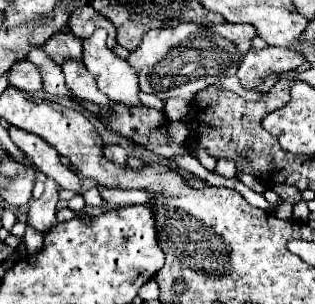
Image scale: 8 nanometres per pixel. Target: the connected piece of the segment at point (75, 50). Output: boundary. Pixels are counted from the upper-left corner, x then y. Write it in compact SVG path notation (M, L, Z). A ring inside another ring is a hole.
M59 31L55 37L47 39L43 49L47 51L47 55L61 65L63 59L81 59L83 57L83 45L81 39L77 39L75 35L71 35L69 31Z

